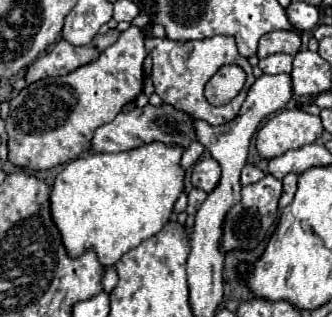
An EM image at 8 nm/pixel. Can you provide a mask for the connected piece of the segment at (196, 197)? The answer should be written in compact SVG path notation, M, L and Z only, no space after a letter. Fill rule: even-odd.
M193 188L189 194L187 194L187 214L189 216L195 216L195 212L197 212L197 206L201 206L201 202L207 198L207 194L203 192L203 190L197 190L197 188Z

